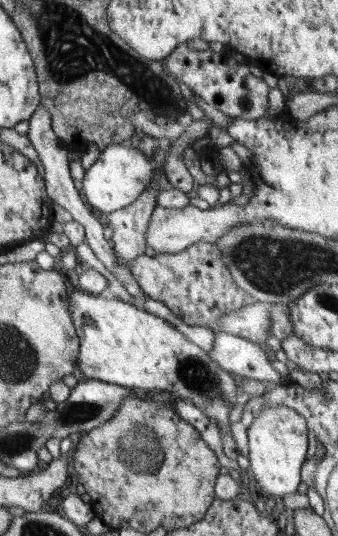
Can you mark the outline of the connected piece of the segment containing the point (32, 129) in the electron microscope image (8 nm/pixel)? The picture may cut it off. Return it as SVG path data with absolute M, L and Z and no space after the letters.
M34 110L34 114L30 116L30 122L28 122L28 140L30 144L34 146L42 166L44 166L44 184L46 184L46 194L48 198L52 200L52 204L58 204L62 206L64 210L68 210L72 214L72 222L78 222L84 226L86 234L84 234L84 240L86 244L90 246L90 250L94 252L94 256L104 264L104 268L126 288L126 292L134 298L136 306L142 306L142 302L148 298L146 294L142 294L142 288L136 284L136 280L130 276L130 272L126 268L122 268L122 262L120 258L116 258L110 242L106 242L102 238L102 230L104 230L104 224L100 220L94 220L94 216L90 214L90 208L88 204L82 200L82 196L78 194L78 190L72 186L72 178L68 174L68 156L66 156L66 148L60 144L60 138L54 134L52 126L50 126L50 110Z

